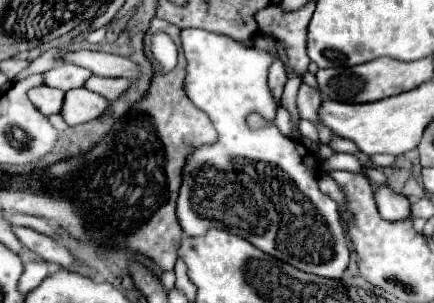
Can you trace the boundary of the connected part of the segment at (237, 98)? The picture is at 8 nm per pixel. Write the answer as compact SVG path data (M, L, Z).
M182 30L180 38L188 62L184 92L196 108L208 114L218 132L216 144L194 148L188 154L186 164L182 168L182 186L176 202L176 216L182 232L188 236L200 236L204 234L206 228L222 228L230 234L246 238L262 252L282 262L288 262L302 272L340 280L350 262L348 236L344 222L340 220L336 202L326 194L322 194L320 190L316 190L318 186L316 176L320 174L316 156L312 154L312 150L306 150L302 142L284 136L276 126L264 128L260 132L248 130L246 126L246 116L250 112L258 112L270 122L276 116L278 100L272 96L266 80L272 56L256 48L246 48L224 34L208 30Z

